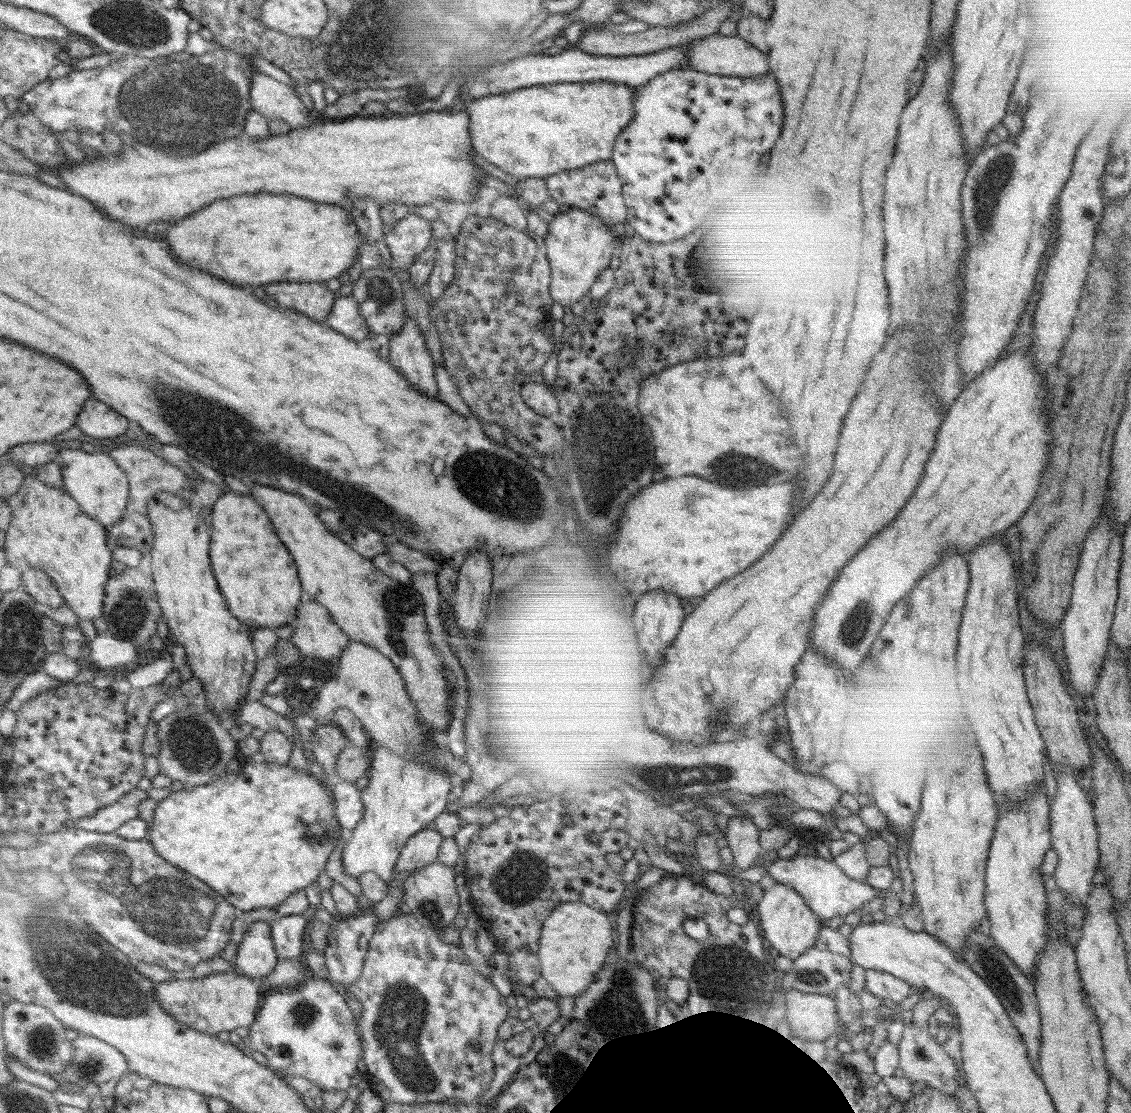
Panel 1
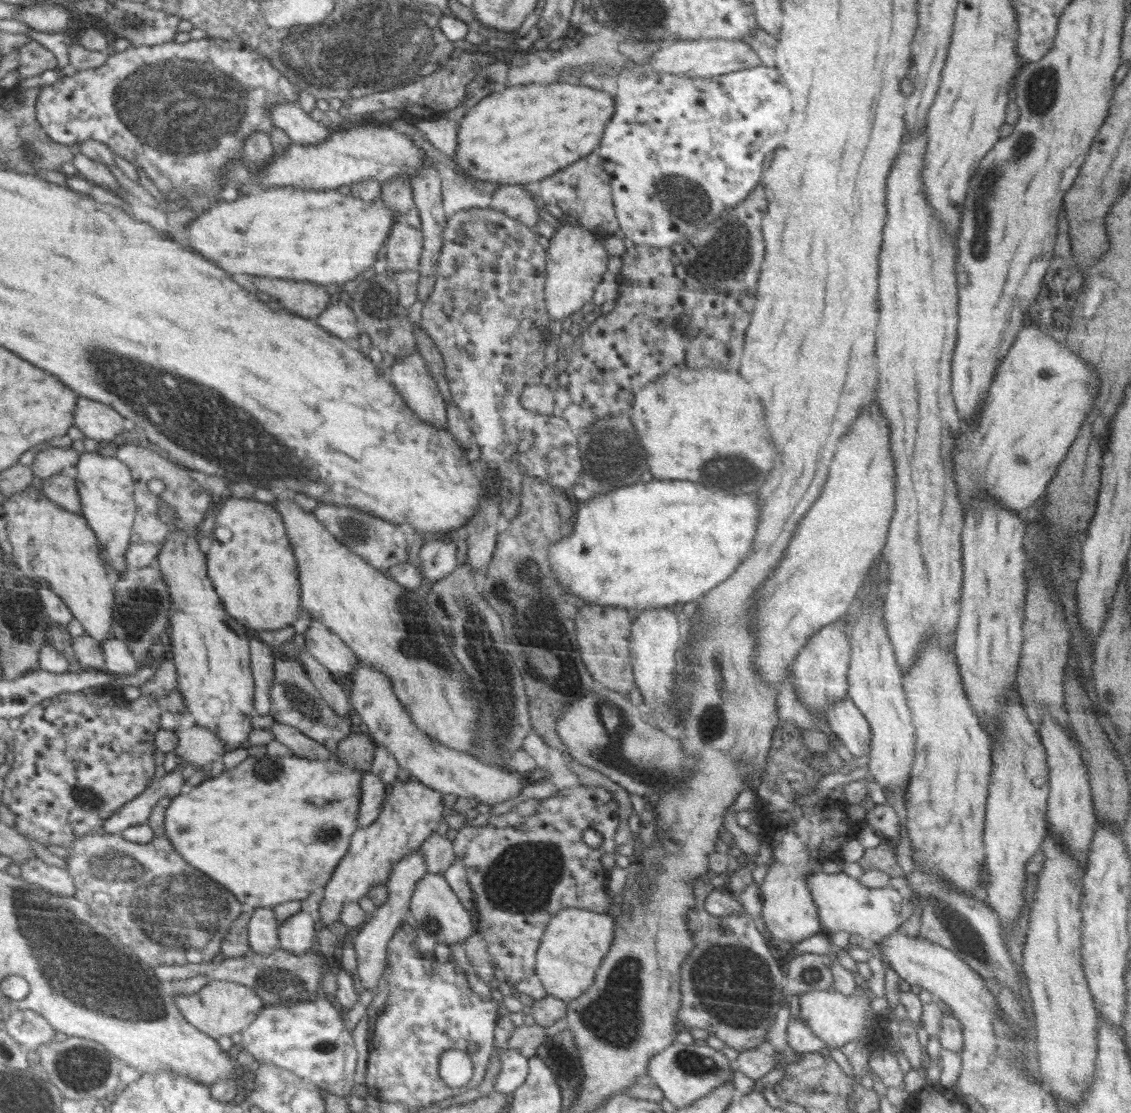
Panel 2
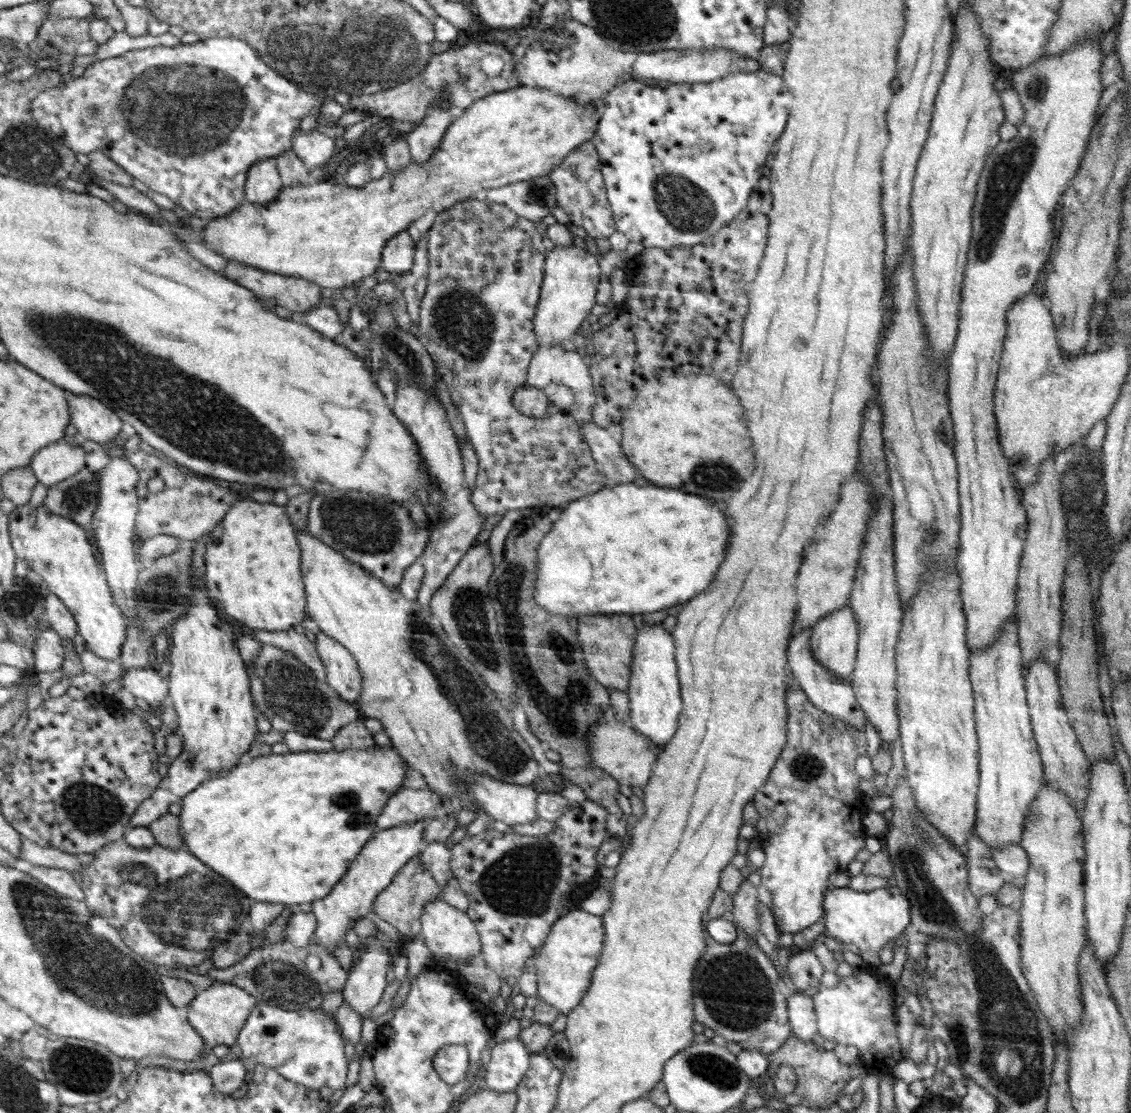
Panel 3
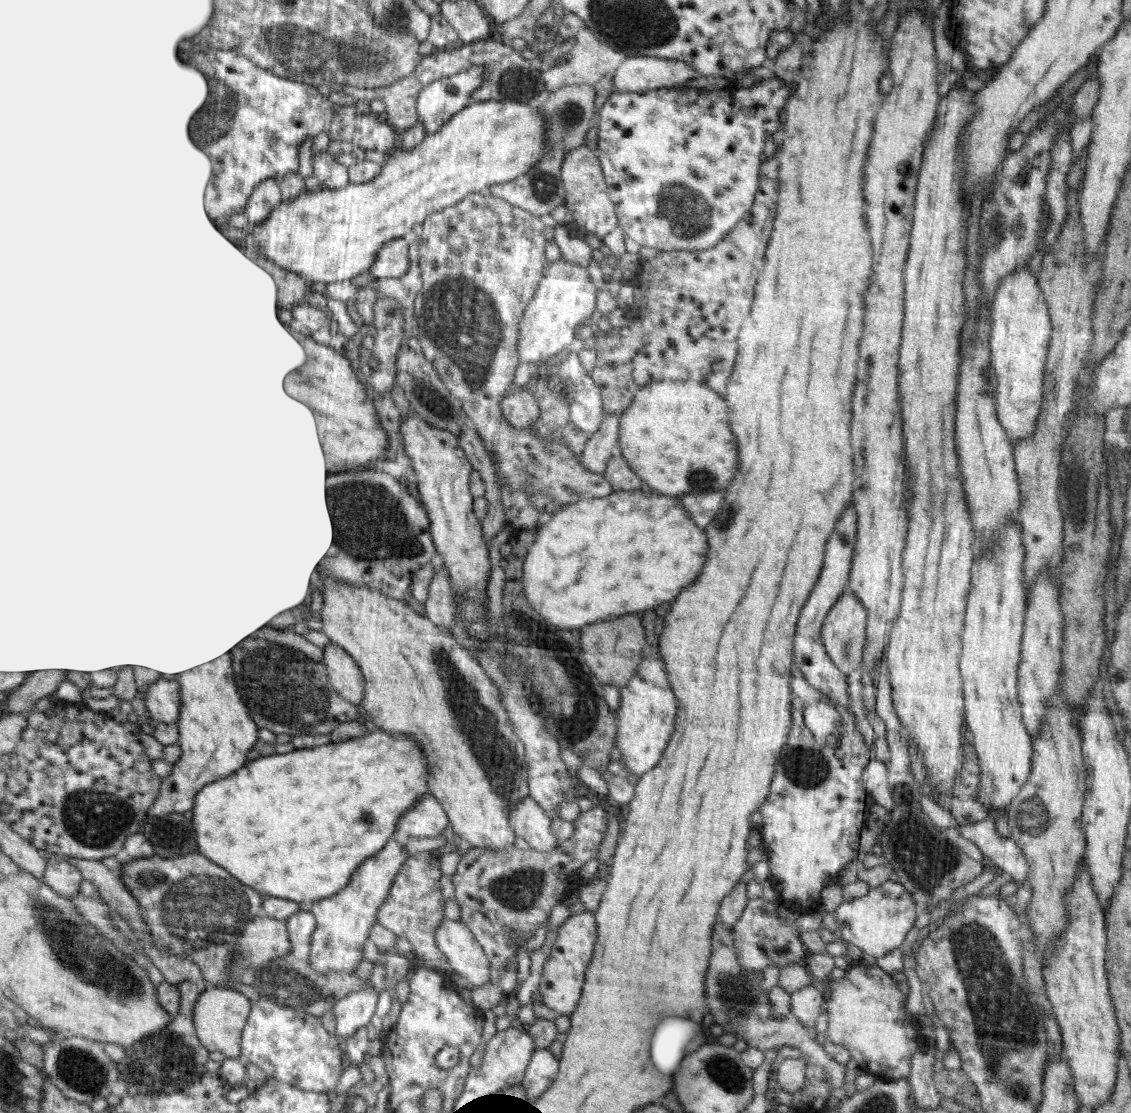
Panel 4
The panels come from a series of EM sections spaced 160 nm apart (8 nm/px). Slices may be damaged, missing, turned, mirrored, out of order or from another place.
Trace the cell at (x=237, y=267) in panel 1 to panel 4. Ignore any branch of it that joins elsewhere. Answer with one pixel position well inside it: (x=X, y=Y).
(x=331, y=236)

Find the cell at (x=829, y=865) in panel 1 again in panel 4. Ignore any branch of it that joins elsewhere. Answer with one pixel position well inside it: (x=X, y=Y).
(x=878, y=923)

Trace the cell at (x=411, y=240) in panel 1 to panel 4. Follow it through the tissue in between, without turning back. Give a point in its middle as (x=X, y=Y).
(x=393, y=261)

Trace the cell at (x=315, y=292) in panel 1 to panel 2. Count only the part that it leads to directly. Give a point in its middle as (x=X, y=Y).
(x=306, y=299)

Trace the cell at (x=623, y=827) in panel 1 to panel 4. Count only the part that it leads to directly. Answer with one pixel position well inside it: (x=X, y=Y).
(x=496, y=892)

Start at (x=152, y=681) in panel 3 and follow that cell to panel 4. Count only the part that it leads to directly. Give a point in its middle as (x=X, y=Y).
(x=163, y=700)

